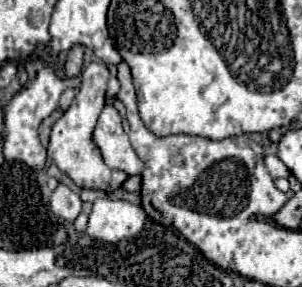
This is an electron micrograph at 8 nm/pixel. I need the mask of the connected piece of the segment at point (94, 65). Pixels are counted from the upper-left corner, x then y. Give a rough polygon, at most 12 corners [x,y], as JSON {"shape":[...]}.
{"shape":[[83,68],[79,94],[51,128],[47,158],[79,188],[113,192],[91,140],[109,68]]}

